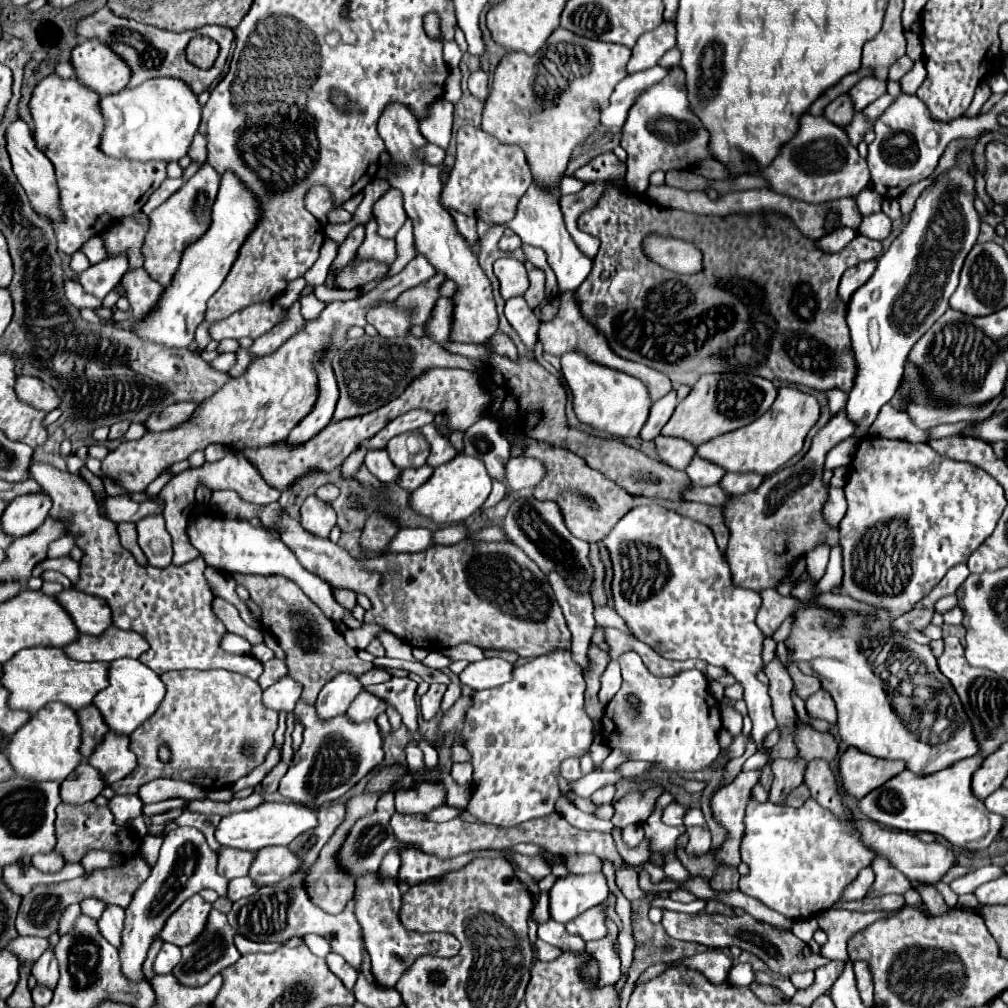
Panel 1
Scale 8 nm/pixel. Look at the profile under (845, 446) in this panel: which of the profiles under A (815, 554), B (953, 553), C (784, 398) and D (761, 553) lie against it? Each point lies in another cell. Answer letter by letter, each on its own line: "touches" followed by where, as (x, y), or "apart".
A: apart
B: touches (854, 453)
C: apart
D: touches (834, 446)

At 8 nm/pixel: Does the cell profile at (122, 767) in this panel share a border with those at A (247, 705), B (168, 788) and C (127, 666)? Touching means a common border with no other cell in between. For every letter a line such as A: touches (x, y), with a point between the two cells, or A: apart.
A: touches (135, 764)
B: apart
C: touches (118, 733)

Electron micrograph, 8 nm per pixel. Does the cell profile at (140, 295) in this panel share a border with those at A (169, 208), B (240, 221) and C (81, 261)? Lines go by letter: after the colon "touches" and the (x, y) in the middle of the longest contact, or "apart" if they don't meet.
A: touches (151, 277)
B: touches (152, 307)
C: apart

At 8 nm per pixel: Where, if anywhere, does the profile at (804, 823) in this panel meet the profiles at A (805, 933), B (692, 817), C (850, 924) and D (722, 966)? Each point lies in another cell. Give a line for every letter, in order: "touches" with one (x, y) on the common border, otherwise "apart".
A: touches (804, 918)
B: apart
C: touches (822, 910)
D: apart

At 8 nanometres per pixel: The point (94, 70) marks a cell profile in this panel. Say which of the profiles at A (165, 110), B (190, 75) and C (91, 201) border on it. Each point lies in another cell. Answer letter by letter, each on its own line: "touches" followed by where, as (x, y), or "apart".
A: touches (115, 92)
B: touches (114, 52)
C: touches (87, 87)

